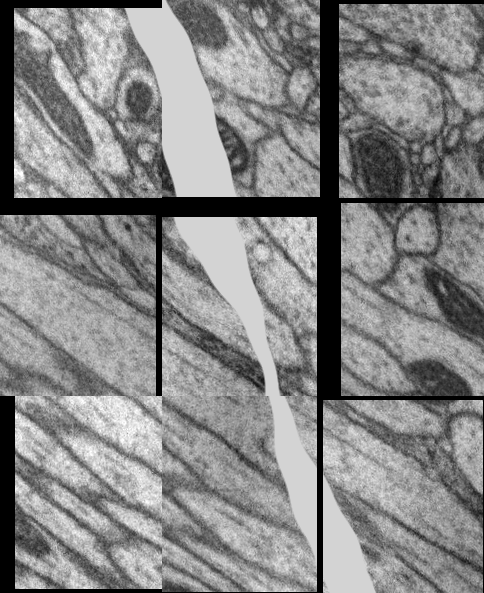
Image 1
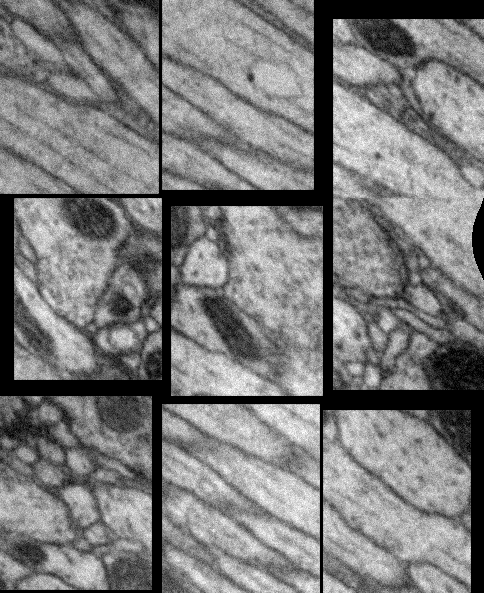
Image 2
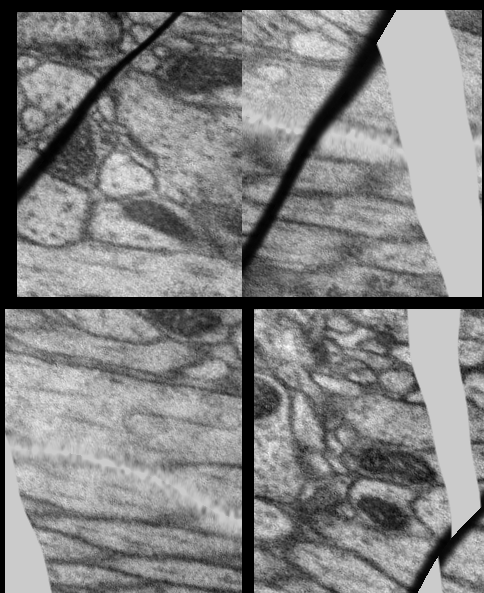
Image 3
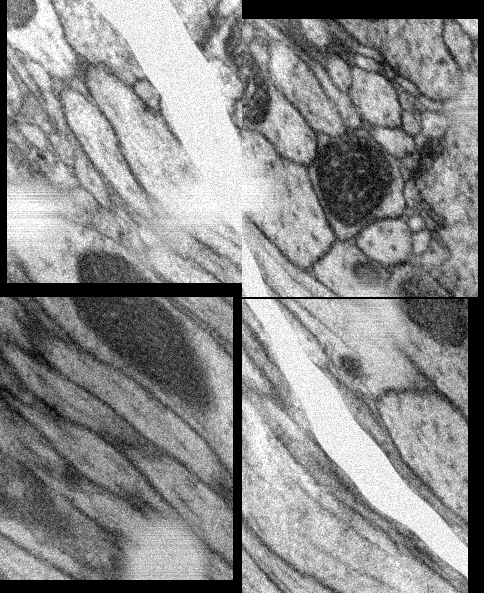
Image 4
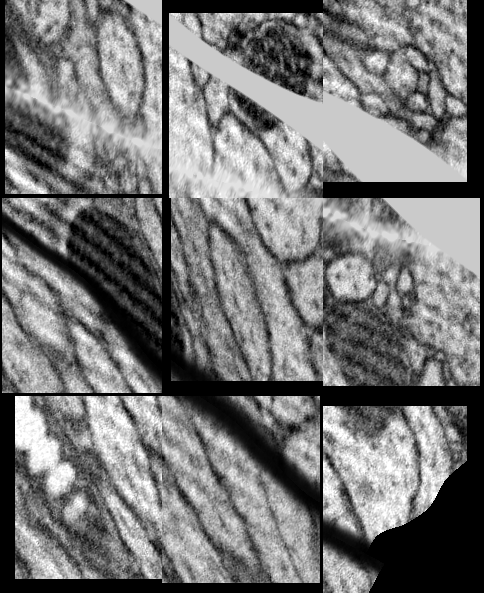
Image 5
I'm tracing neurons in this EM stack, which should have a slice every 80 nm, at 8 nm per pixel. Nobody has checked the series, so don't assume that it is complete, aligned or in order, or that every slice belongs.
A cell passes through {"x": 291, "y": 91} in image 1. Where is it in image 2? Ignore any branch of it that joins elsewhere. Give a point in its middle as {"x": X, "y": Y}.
{"x": 83, "y": 505}

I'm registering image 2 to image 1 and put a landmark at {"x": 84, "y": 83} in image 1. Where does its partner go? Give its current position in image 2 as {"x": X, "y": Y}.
{"x": 52, "y": 300}

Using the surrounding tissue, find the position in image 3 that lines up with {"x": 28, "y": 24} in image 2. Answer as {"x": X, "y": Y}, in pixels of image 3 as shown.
{"x": 276, "y": 588}

